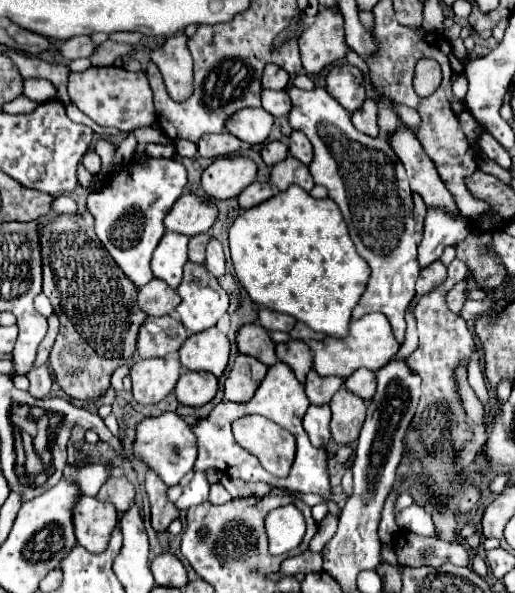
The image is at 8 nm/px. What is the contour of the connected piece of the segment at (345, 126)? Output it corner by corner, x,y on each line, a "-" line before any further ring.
290,86
286,88
286,92
290,94
290,100
292,100
292,110
288,114
290,126
294,130
304,132
314,146
314,160
310,164
312,178
316,184
322,184
328,188
328,196
338,204
358,254
370,266
370,278
368,278
366,290
360,296
358,304
354,306
352,318
356,320
368,312
382,312
390,320
396,340
402,344
404,332
406,332
404,312
410,300
414,298
414,284
420,274
420,266
416,258
416,240
414,240
412,192
408,186
406,170
402,170
402,162
398,162
398,156
390,150
390,144
384,138
370,138
358,132
350,122
350,114
324,88
300,90
296,86

